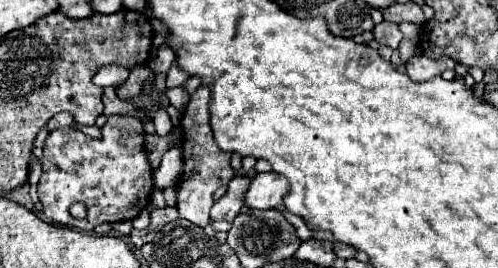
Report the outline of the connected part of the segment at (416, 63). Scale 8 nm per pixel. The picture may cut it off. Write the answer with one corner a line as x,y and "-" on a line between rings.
416,53
408,63
406,63
406,71
408,71
408,77
416,83
422,83
426,79
432,79
434,75
440,75
442,73
442,67
438,61
432,61
430,57
422,55
422,53

